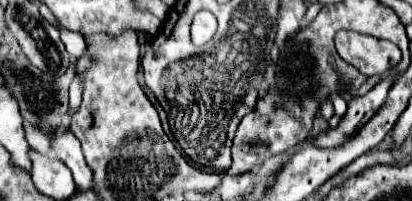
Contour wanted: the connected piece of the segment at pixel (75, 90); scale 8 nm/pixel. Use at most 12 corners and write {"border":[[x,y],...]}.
{"border":[[80,73],[70,83],[70,109],[72,117],[74,109],[80,105],[84,91]]}

